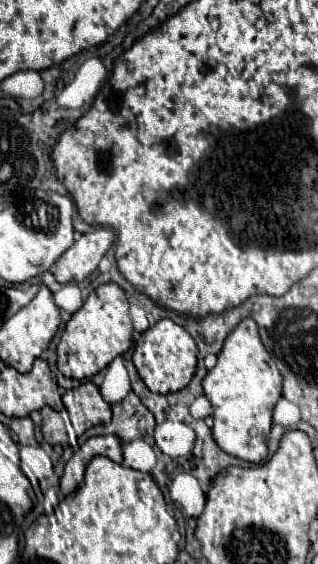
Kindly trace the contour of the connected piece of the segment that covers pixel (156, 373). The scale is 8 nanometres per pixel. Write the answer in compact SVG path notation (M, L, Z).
M160 319L156 325L152 325L148 331L142 333L142 337L136 341L132 361L138 369L138 375L146 383L146 387L152 393L174 393L184 389L196 371L196 355L198 347L194 339L188 335L188 331L170 319Z

